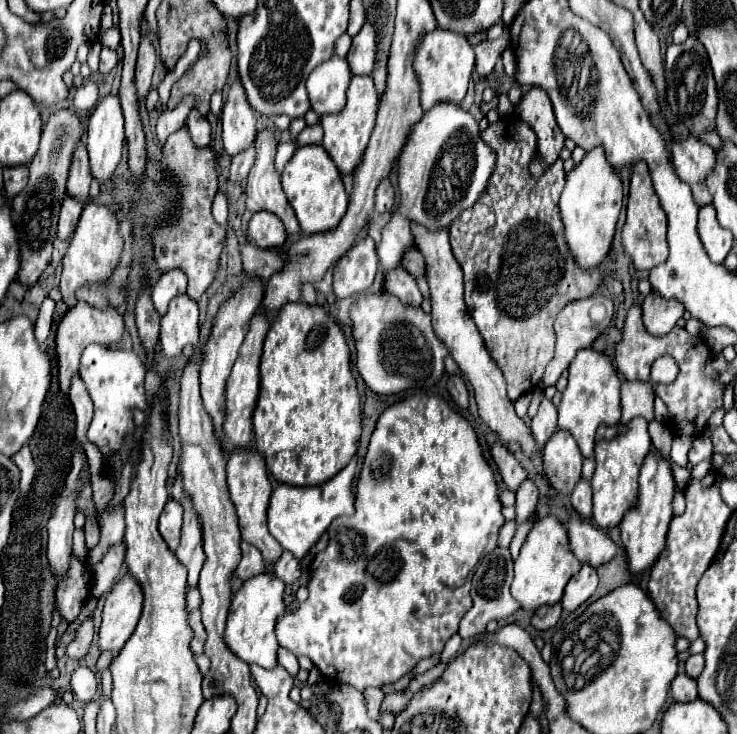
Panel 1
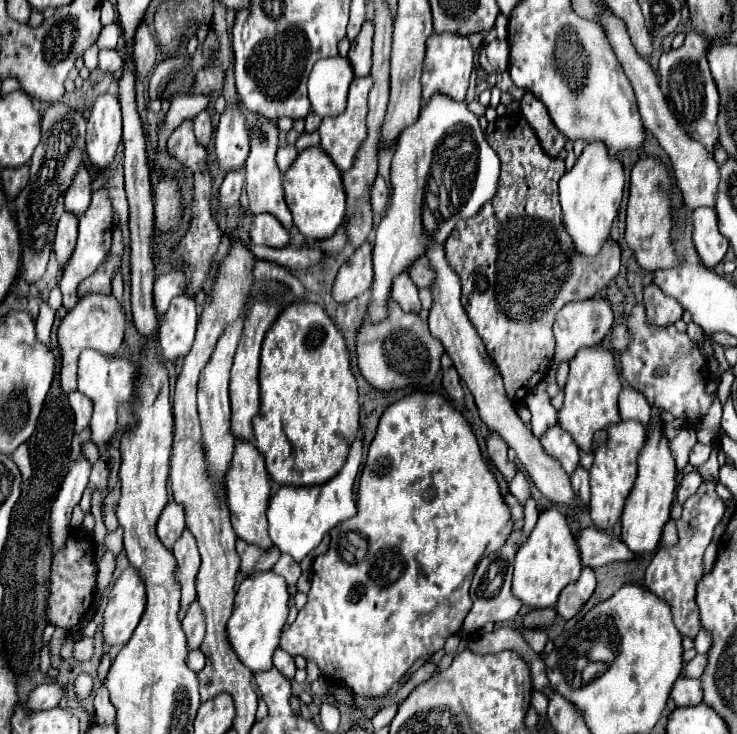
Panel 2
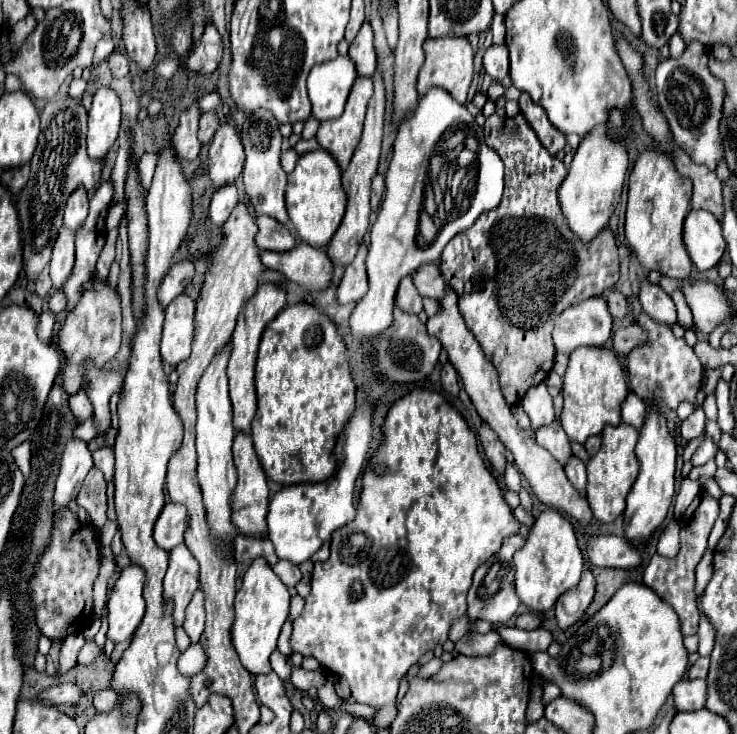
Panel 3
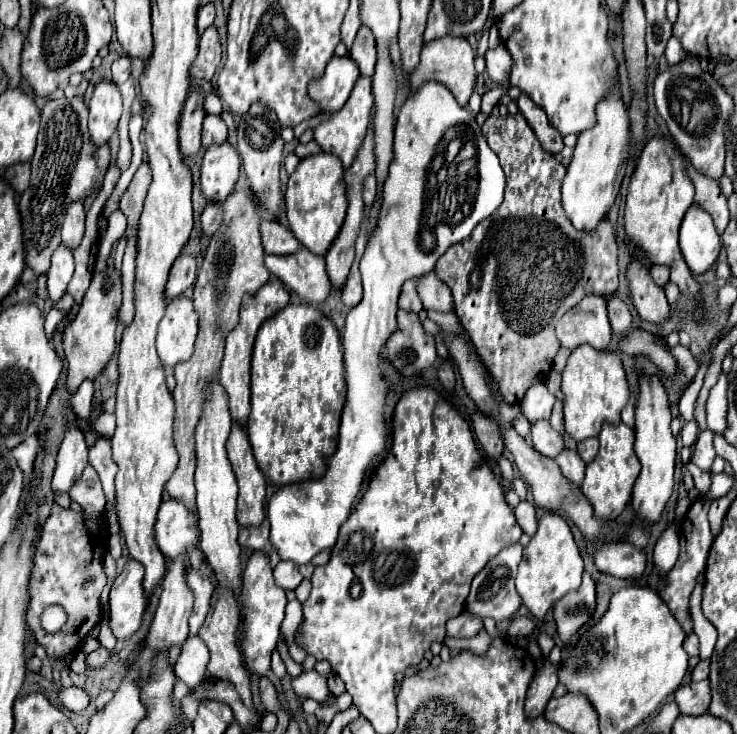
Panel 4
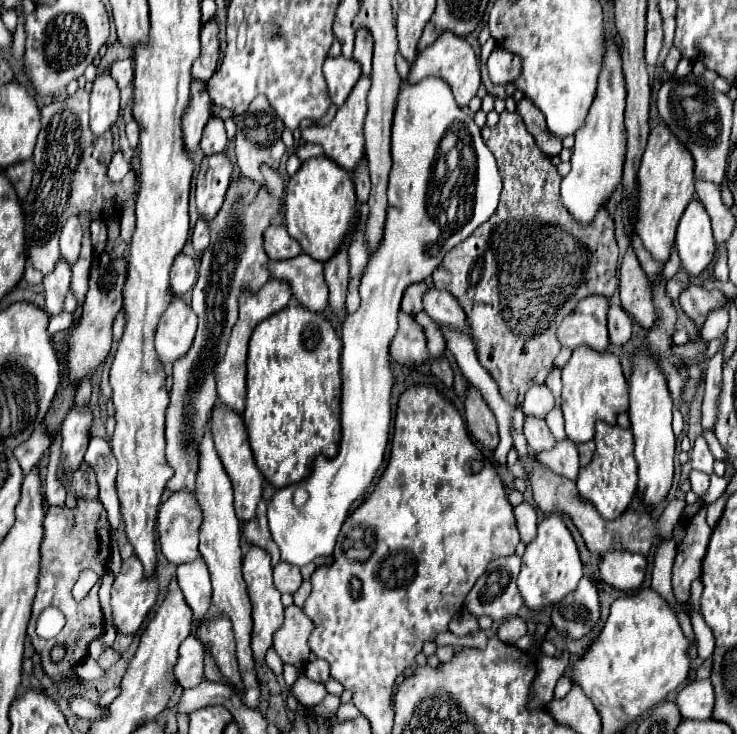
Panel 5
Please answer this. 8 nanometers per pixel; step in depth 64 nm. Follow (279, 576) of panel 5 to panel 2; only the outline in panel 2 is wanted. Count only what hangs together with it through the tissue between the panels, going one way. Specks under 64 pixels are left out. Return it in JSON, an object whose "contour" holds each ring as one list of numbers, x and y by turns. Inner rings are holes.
{"contour":[[282,554,280,560,274,564,272,572,280,574,280,576,286,580,288,586,294,586,296,580,300,578,300,566,298,566,290,556,284,556,284,554]]}

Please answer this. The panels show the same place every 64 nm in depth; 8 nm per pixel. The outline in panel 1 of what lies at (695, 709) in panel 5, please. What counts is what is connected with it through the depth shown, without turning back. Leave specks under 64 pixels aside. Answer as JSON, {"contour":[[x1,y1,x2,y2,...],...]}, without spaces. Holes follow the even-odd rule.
{"contour":[[678,674,670,686,670,692,676,702,692,702,698,698,698,684,694,678,686,674]]}

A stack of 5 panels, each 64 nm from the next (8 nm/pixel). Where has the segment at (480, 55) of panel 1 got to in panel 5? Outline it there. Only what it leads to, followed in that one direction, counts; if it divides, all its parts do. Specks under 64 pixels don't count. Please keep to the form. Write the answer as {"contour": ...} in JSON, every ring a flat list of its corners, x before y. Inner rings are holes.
{"contour":[[496,46,488,58,488,72,490,72,490,80,494,84,508,84,518,80,518,76,522,74,522,60,520,56]]}

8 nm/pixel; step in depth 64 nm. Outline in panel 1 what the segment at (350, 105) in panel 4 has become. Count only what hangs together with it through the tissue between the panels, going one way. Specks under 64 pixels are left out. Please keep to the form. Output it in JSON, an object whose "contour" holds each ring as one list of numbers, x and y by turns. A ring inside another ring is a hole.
{"contour":[[354,76,352,84,348,88,346,108,340,114,322,116,322,120,320,120,320,124,324,128,322,146,330,154,330,158,336,162,336,166,342,174,352,172,360,164,362,154,368,146,372,128,374,128,374,122,376,122,376,108,378,108,378,96,376,96,376,90,374,90,372,76]]}

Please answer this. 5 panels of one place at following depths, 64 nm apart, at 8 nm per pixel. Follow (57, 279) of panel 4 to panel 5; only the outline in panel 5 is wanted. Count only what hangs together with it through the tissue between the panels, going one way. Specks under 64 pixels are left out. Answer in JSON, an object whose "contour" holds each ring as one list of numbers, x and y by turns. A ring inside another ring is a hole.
{"contour":[[60,260,56,264,56,270,48,274,42,282,44,286,44,296,46,296,46,314,48,316,58,316,64,310,64,298,70,290,70,268]]}

